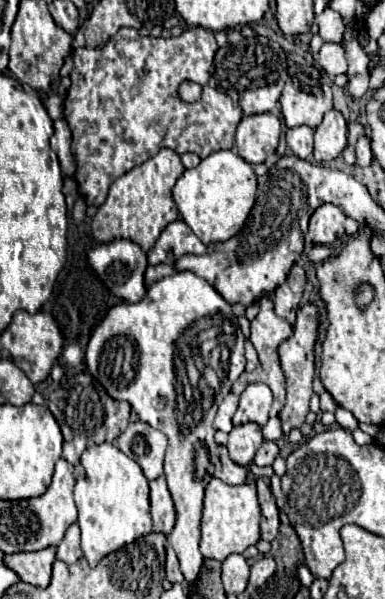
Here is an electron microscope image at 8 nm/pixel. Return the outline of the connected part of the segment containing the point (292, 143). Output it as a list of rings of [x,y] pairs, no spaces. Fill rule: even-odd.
[[[294,127],[294,129],[288,129],[286,141],[288,141],[290,151],[296,157],[300,157],[300,159],[310,159],[312,157],[312,151],[314,151],[312,135],[314,135],[314,129],[310,129],[310,127]]]

